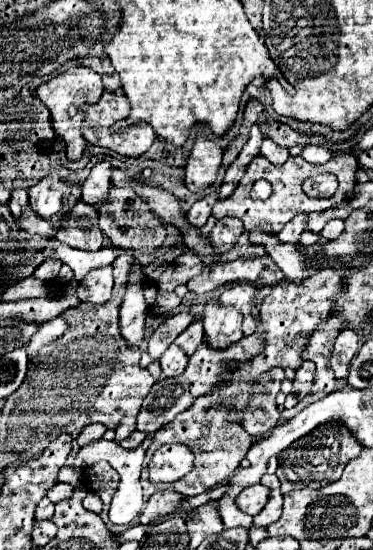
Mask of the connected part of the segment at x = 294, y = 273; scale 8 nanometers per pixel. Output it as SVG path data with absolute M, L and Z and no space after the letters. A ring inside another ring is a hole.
M251 229L249 231L249 243L263 245L267 255L275 259L277 267L285 273L285 277L289 281L299 283L299 281L303 281L305 277L309 277L313 273L313 267L307 265L305 255L301 255L295 245L281 243L281 241L277 241L275 235L265 233L263 229Z

